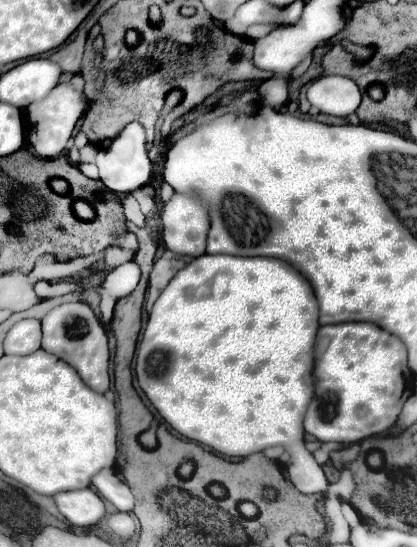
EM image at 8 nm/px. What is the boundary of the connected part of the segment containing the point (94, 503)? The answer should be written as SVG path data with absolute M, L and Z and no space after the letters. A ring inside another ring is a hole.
M92 488L60 492L54 500L60 514L74 526L94 526L108 514L106 502Z

